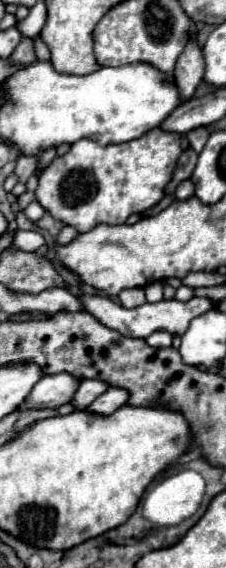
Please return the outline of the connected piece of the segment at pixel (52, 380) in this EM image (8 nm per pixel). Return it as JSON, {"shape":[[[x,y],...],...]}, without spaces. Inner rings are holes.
{"shape":[[[68,373],[44,375],[24,399],[22,407],[26,409],[56,409],[64,403],[70,403],[74,389],[78,389],[80,381],[74,381]]]}

